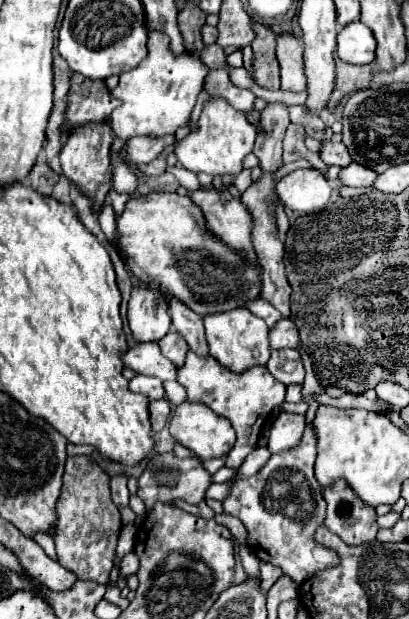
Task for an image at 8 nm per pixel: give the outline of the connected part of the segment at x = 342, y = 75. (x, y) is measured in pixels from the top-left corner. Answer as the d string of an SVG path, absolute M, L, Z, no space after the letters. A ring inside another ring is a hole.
M336 57L336 87L328 107L334 111L344 95L364 87L370 87L370 65L348 65Z

